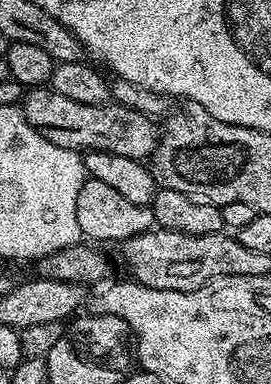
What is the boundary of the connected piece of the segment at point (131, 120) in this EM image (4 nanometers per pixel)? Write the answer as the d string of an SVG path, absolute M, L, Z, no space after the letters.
M32 88L25 93L22 99L22 113L24 119L34 129L40 131L40 135L46 136L46 140L50 140L50 144L58 144L58 148L67 150L110 152L114 156L130 156L130 160L144 162L151 159L154 148L160 143L161 131L149 115L138 112L129 106L123 106L115 100L109 100L102 104L78 104L78 100L69 100L66 96L58 96L58 92L54 92L50 88Z

